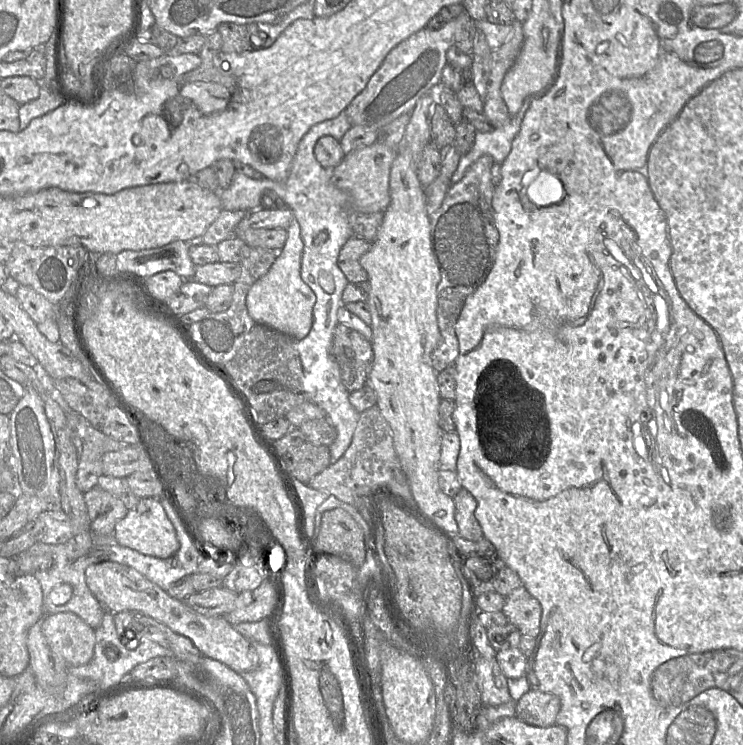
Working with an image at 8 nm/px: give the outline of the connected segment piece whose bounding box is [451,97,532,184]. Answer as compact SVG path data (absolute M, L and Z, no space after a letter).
M532 97L526 98L519 112L505 126L494 128L489 132L476 130L473 147L467 154L461 156L451 179L452 184L460 181L471 164L483 155L491 156L493 161L500 165L505 161L511 151L512 142L520 130L523 117L531 104L531 100Z

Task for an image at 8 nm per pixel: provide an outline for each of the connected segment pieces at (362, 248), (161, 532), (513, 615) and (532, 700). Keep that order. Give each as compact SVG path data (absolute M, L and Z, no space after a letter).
M352 236L342 246L338 255L338 266L352 283L368 281L368 273L360 264L360 258L369 251L372 243Z
M143 498L133 509L128 510L126 516L114 526L116 544L133 549L143 555L166 559L173 556L179 549L173 524L168 519L161 500Z
M521 586L505 597L502 609L510 624L516 626L523 636L536 638L540 633L542 607L528 590Z
M530 689L516 702L516 717L532 726L548 727L555 724L560 706L555 694Z

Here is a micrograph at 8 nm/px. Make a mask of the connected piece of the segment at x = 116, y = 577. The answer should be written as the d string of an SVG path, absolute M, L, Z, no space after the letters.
M110 561L93 564L85 570L85 581L100 605L106 610L110 610L111 613L130 611L153 618L173 632L190 639L203 656L217 660L238 673L252 670L258 663L258 656L251 641L238 633L223 616L209 617L196 612L185 602L170 597L166 591L131 567Z

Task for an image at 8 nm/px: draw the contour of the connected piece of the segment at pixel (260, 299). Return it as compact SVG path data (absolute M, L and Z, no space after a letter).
M295 218L287 228L287 233L284 247L275 249L281 252L271 268L250 287L246 296L246 307L249 316L256 324L263 324L299 341L305 338L312 328L316 295L301 278L304 244L300 225Z

